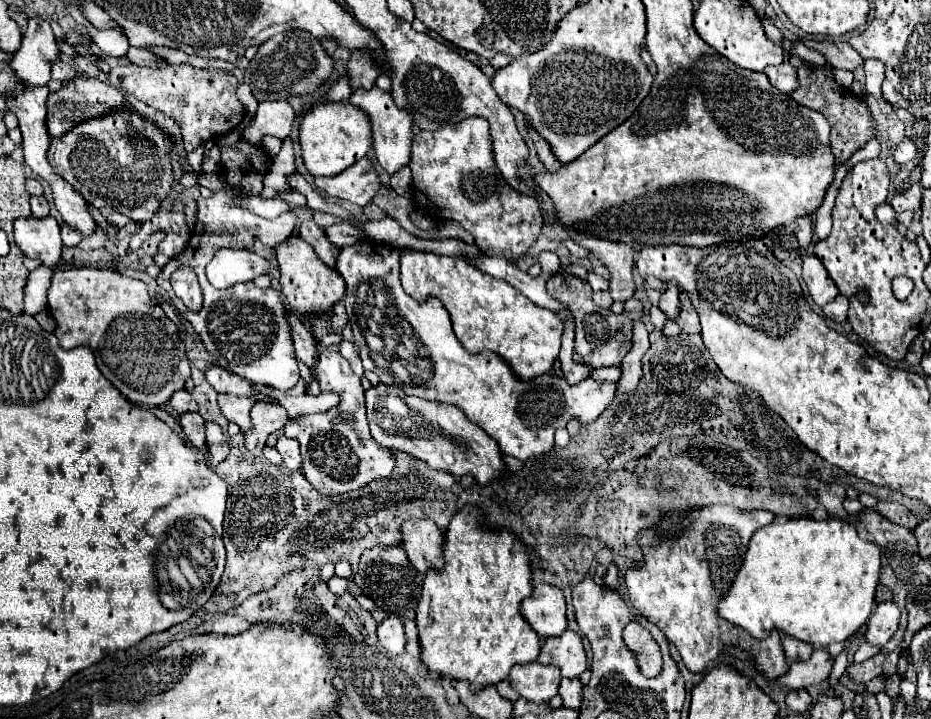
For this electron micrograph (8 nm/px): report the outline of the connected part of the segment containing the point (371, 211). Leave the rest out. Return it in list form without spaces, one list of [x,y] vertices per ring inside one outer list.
[[[369,202],[369,206],[363,206],[361,212],[363,212],[365,220],[383,220],[383,218],[389,218],[389,214],[385,210],[381,210],[375,202]]]

